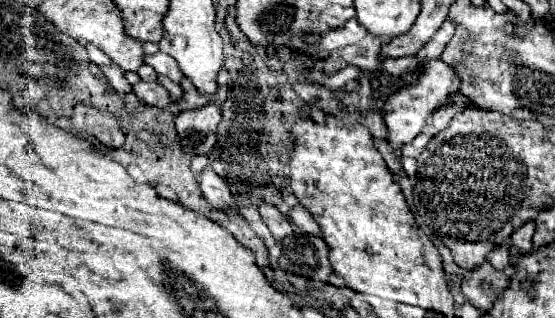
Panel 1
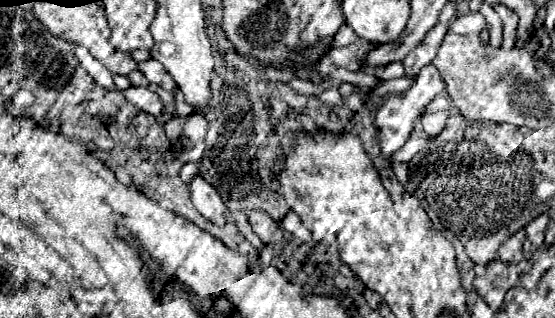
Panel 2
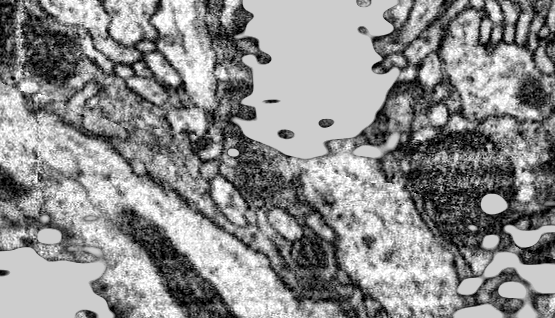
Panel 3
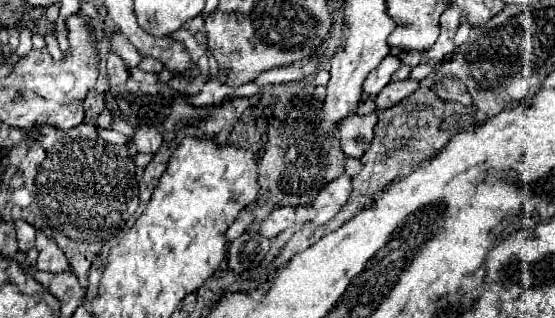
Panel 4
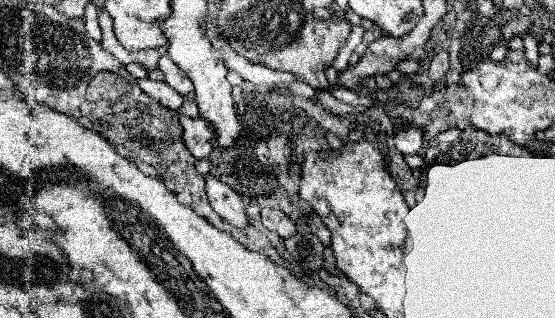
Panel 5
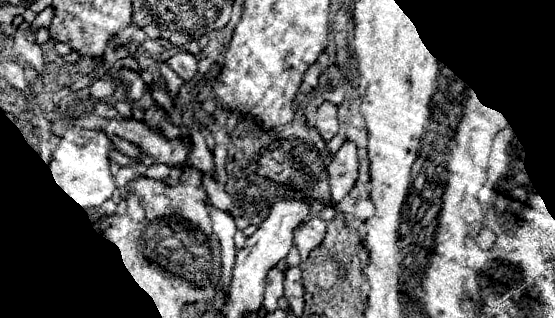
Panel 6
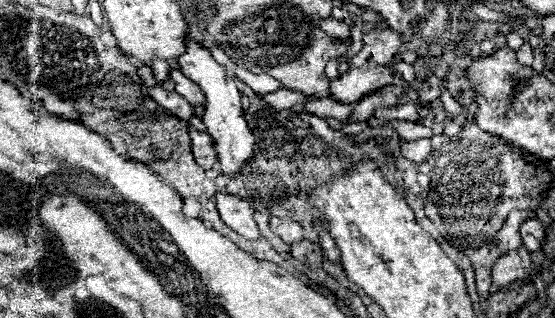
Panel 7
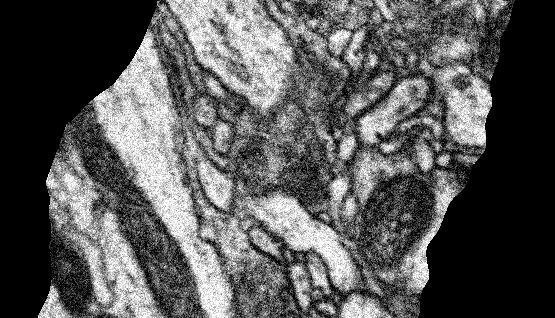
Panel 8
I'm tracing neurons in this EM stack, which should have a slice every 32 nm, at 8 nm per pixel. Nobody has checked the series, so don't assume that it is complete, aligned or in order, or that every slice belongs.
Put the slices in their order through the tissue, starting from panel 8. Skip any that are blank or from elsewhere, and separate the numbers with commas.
8, 7, 6, 5, 4, 3, 2, 1

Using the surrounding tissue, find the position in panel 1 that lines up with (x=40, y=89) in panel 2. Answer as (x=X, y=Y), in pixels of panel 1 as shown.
(x=51, y=83)

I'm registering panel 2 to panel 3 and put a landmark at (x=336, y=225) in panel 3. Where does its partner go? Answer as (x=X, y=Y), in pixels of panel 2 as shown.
(x=316, y=228)

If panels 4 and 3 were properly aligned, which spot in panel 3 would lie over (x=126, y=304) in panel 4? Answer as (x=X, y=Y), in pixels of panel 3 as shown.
(x=437, y=307)

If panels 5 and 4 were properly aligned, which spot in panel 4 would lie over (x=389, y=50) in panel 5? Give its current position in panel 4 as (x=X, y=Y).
(x=165, y=50)

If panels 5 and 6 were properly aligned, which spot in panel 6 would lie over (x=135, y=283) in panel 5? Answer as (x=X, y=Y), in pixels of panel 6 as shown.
(x=463, y=197)

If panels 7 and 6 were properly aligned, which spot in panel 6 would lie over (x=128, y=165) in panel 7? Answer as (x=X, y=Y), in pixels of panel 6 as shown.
(x=369, y=284)

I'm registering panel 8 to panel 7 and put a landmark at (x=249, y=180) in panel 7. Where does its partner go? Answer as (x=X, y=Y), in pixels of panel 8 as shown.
(x=254, y=187)

